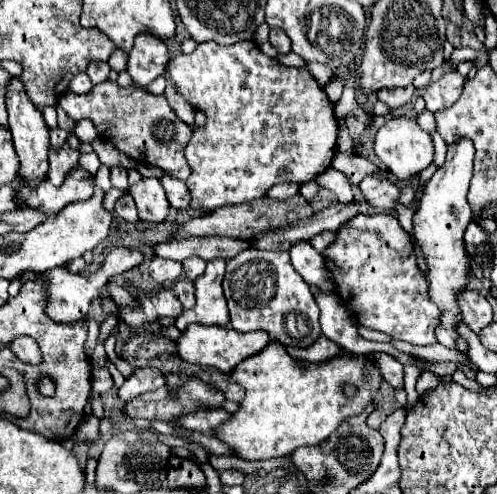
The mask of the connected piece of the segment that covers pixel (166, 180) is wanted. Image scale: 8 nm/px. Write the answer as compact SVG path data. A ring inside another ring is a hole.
M163 176L161 178L161 184L165 188L165 194L167 194L167 200L173 208L177 210L185 210L189 208L189 202L191 202L191 196L189 196L189 190L185 186L185 182L177 180L177 178L169 178L169 176Z

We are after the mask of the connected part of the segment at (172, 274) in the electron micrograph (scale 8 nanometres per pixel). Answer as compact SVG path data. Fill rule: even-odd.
M153 258L151 266L149 266L149 274L157 284L171 284L181 276L181 264L173 262L173 260L165 260L165 258Z

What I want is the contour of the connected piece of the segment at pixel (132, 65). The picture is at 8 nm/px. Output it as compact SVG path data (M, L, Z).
M139 34L133 50L129 52L127 72L133 78L135 86L145 88L149 82L165 74L167 62L167 46L163 42L157 42L157 38L149 38L149 34Z

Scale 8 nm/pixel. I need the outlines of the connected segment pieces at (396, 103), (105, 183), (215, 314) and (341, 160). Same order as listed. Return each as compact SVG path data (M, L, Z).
M409 84L405 88L397 88L397 90L381 90L381 94L377 94L377 96L389 108L399 108L399 106L405 106L407 102L411 102L413 94L415 94L415 86Z
M99 166L97 174L95 174L95 184L97 184L103 192L109 192L109 190L111 190L111 180L109 180L109 168L107 168L107 166Z
M213 260L207 264L205 274L193 282L195 308L181 312L181 316L175 320L175 326L179 330L185 330L185 326L189 324L217 324L217 326L229 324L229 312L221 288L223 274L225 260Z
M337 152L337 160L333 160L333 166L337 166L337 170L343 172L355 186L359 186L361 180L367 174L387 178L387 172L385 170L381 170L377 164L373 164L371 160L359 156L359 154L343 154L343 152Z

